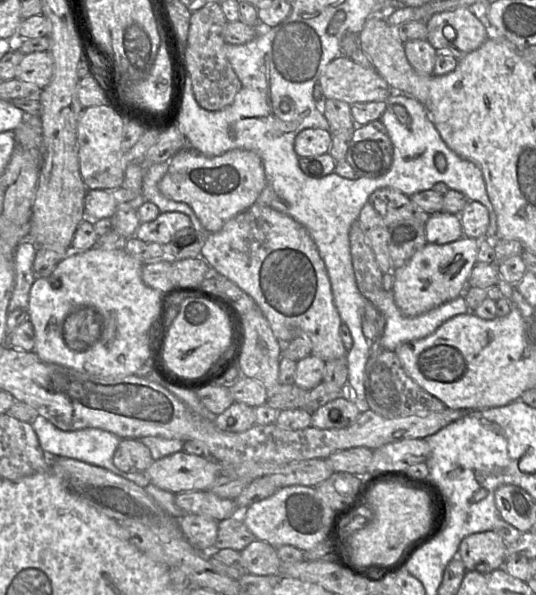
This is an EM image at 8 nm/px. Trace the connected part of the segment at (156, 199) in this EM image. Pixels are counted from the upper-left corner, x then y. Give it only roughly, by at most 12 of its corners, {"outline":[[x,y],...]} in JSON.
{"outline":[[169,162],[151,165],[144,171],[142,195],[160,212],[181,212],[190,217],[197,232],[206,232],[186,203],[164,196],[159,182]]}

